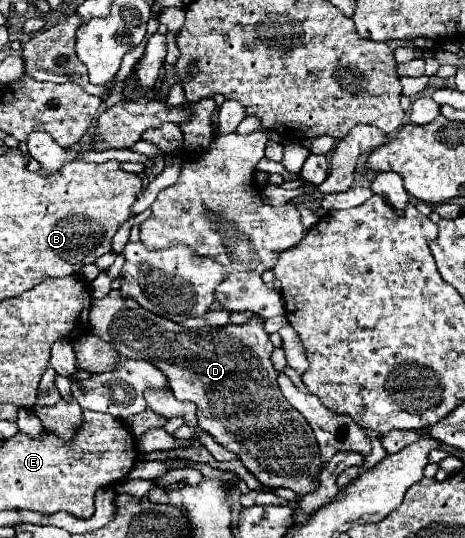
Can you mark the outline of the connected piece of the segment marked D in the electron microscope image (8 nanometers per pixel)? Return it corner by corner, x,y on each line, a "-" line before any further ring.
111,291
105,299
93,299
89,313
91,333
105,339
113,345
119,355
129,355
129,359
149,359
159,367
167,379
173,395
181,401
193,401
197,405
199,427
207,431
219,445
229,449
239,457
255,479
267,489
291,489
297,497
313,493
319,487
319,471
323,469
323,459
319,453
317,439
305,421
305,417
295,411
289,401
281,395
277,385
279,373
273,369
271,353
273,345
263,327
261,317
253,317
243,325
225,325
225,327
201,327
201,329
183,329
181,325
153,315
143,307
137,307
133,299
123,299
119,291

